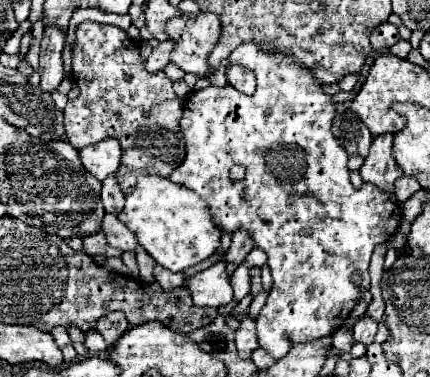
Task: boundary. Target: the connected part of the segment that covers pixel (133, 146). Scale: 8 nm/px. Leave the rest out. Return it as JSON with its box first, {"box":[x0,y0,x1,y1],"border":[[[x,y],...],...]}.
{"box":[64,20,186,196],"border":[[[90,20],[76,28],[72,70],[80,94],[64,108],[68,142],[80,150],[104,138],[116,138],[122,146],[122,170],[116,180],[126,196],[140,174],[170,176],[186,156],[180,130],[182,102],[174,94],[172,80],[166,74],[146,72],[144,62],[140,46],[124,30]]]}

